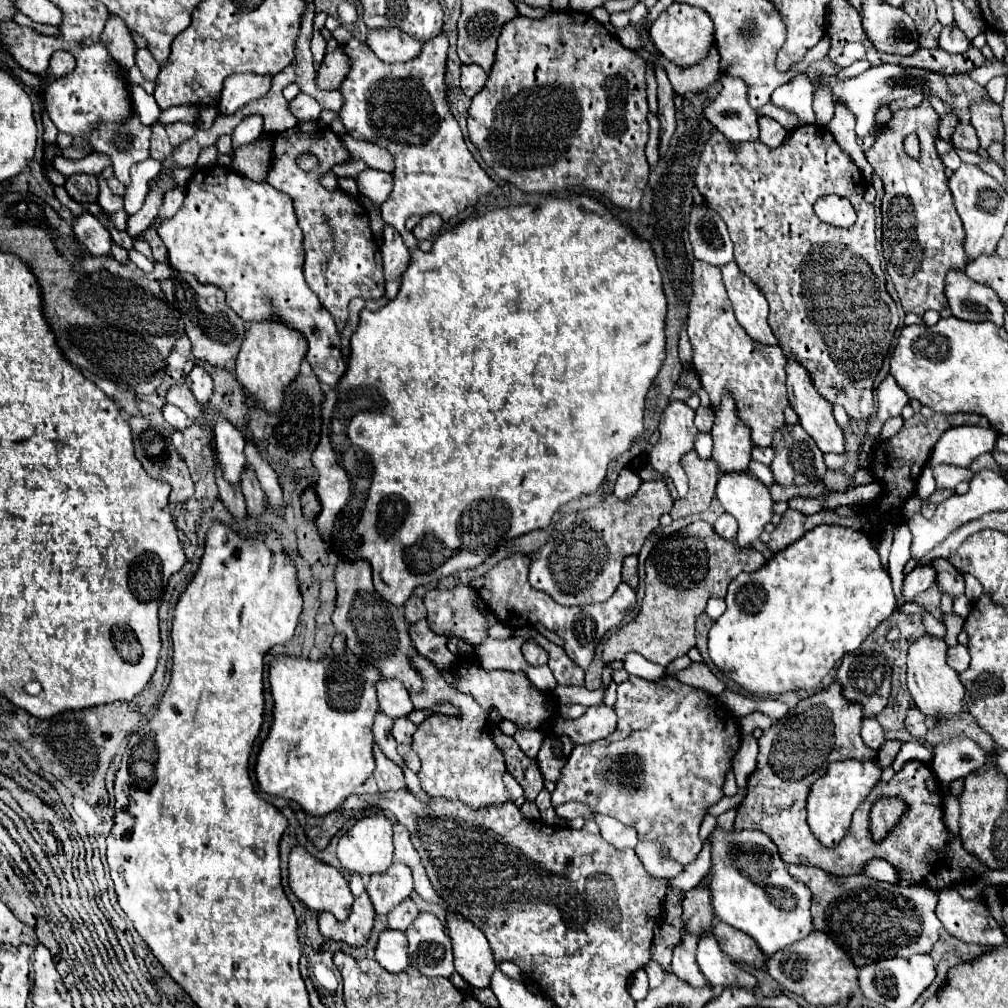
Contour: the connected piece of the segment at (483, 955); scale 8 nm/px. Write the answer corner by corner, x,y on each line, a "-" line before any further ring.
448,913
446,919
454,947
456,973
460,973
460,977
474,989
488,987
496,963
486,937
458,913

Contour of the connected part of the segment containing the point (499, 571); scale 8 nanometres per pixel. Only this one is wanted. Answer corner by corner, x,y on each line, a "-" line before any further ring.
512,555
504,561
500,561
486,577
476,579
472,583
472,587
482,595
488,609
492,613
496,611
496,619
500,623
510,625
510,619
513,618
516,618
518,625
542,623
548,631
554,631
556,635
560,635
564,639
566,655
578,667
582,667
586,671
586,667
590,667
590,663
594,659
594,651
596,651
598,643
602,641
602,637
610,629
618,627
622,623
622,619
626,615
630,615
632,609
636,607
636,591
630,585
620,583
618,589
614,591
614,595
604,603
580,605
580,607
562,607
554,599
550,599
550,595
534,589
528,583
528,565
530,565
530,561
526,555

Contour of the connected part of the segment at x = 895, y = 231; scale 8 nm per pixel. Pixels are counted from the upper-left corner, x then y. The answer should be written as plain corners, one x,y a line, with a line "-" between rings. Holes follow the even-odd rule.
924,99
918,107
912,109
900,109
892,111
892,119
880,127
874,145
866,151
866,159
872,165
874,173
884,183
884,197
882,197
882,247
884,247
884,259
886,259
886,271
890,273
900,305
904,311
912,311
916,315
924,315
926,309
942,311
948,307
944,287
946,287
946,271
964,269
968,265
968,255
964,251
964,231
962,221
956,213
948,178
944,175
944,163
938,159
936,153
936,127
930,113
936,113
928,99
-
908,133
916,133
922,145
922,161
912,161
902,147
902,141

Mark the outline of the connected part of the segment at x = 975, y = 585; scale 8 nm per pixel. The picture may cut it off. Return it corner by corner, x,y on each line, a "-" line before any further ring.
962,573
962,575
964,575
964,581
966,581
966,597
970,601
976,601
982,593
982,585
972,575
968,575
968,573

